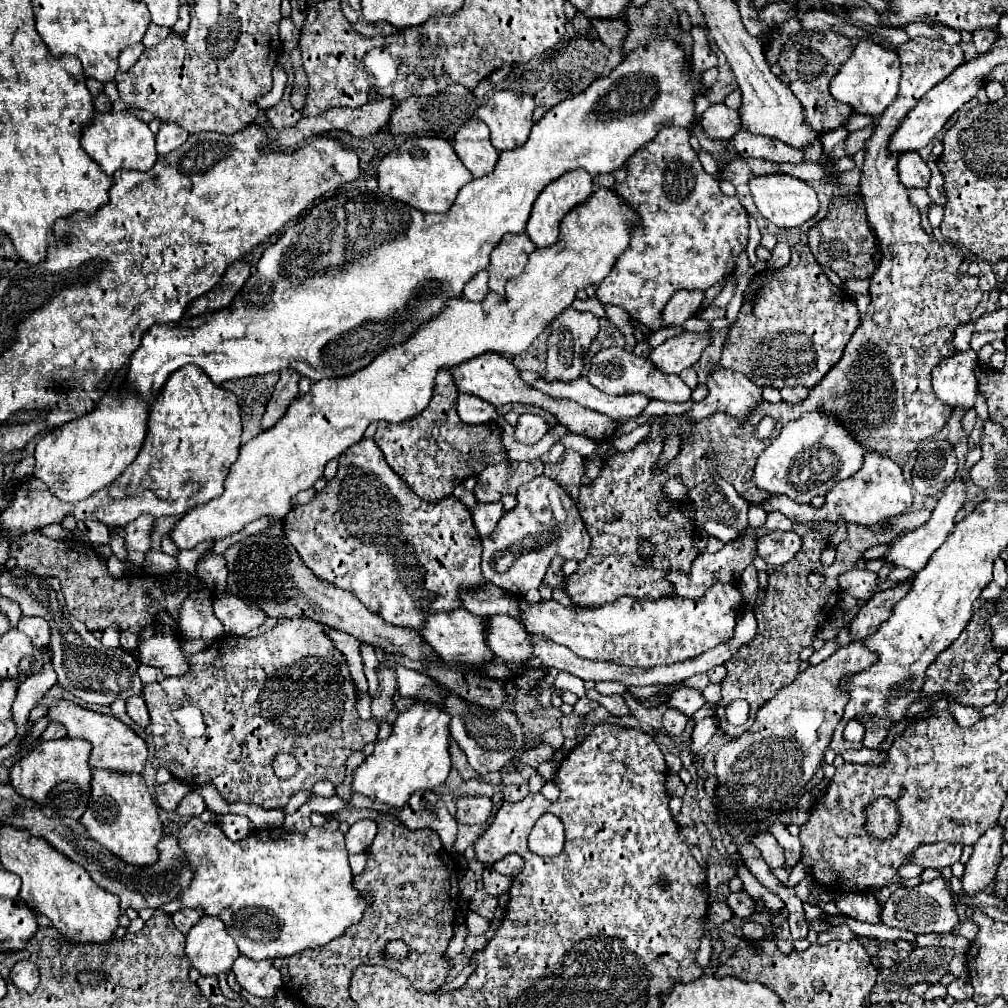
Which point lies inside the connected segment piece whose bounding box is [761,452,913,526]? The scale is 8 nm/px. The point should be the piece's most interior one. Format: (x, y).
(878, 491)

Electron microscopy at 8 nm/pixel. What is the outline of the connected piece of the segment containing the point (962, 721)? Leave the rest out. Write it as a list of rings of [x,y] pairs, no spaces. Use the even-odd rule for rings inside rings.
[[[952,700],[948,701],[948,703],[957,723],[961,727],[970,728],[976,724],[982,716],[981,710],[977,708],[964,706]]]

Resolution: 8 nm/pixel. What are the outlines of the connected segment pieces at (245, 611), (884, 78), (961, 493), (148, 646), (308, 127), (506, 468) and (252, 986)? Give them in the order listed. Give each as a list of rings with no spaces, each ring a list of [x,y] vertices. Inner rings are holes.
[[[223,592],[215,598],[213,610],[215,610],[215,616],[223,622],[225,632],[239,634],[239,636],[249,634],[253,628],[261,626],[267,618],[265,612],[261,612],[259,608],[247,606],[245,602],[241,602],[237,596],[229,592]]]
[[[861,38],[853,48],[851,58],[841,66],[837,76],[831,80],[831,94],[837,102],[849,104],[853,112],[877,118],[897,98],[899,80],[901,80],[899,54],[877,44],[873,38]]]
[[[955,478],[955,482],[951,482],[951,484],[945,488],[945,494],[939,498],[935,510],[931,512],[929,522],[927,522],[925,526],[913,530],[913,532],[907,532],[903,538],[893,540],[893,544],[891,544],[889,552],[885,554],[885,558],[887,558],[889,562],[893,562],[895,566],[903,566],[903,568],[909,568],[911,572],[919,572],[919,570],[927,564],[927,560],[931,558],[931,554],[945,542],[945,538],[949,536],[949,532],[953,530],[953,526],[955,526],[955,514],[957,514],[957,510],[959,510],[959,508],[963,506],[963,502],[965,502],[965,490],[963,490],[963,488],[965,488],[965,486],[963,486],[961,478]]]
[[[151,636],[139,638],[137,660],[141,664],[157,666],[165,676],[181,676],[187,672],[189,658],[181,652],[181,642],[175,636]]]
[[[383,98],[383,100],[375,100],[369,102],[361,108],[333,108],[327,112],[321,112],[319,116],[311,116],[311,118],[301,118],[295,126],[291,128],[283,128],[279,134],[279,140],[273,140],[271,146],[275,148],[287,148],[287,146],[295,146],[297,142],[309,138],[309,136],[317,136],[317,134],[325,134],[331,130],[347,130],[355,136],[369,136],[369,134],[377,134],[381,130],[385,130],[389,126],[389,114],[393,114],[393,98]]]
[[[501,462],[487,466],[475,484],[477,502],[497,502],[505,494],[515,494],[521,484],[543,474],[545,464],[537,462]]]
[[[239,956],[233,964],[233,974],[237,976],[237,982],[243,986],[243,990],[261,998],[271,998],[283,988],[281,972],[271,960],[255,962],[247,956]]]

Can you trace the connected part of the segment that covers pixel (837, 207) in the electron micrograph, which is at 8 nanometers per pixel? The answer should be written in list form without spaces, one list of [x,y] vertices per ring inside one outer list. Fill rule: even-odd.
[[[859,192],[833,196],[827,216],[819,220],[813,226],[813,230],[819,232],[819,246],[815,250],[815,260],[821,266],[831,268],[843,280],[871,278],[871,274],[875,274],[881,262],[879,242],[877,242],[877,236],[873,234],[873,228],[869,226],[863,196]]]

